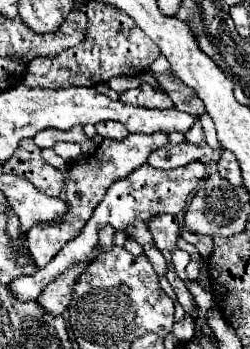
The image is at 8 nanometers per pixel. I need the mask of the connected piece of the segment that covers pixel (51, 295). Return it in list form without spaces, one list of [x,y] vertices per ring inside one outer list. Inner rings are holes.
[[[78,265],[78,269],[70,269],[70,273],[62,273],[62,277],[58,277],[58,281],[54,281],[54,285],[48,285],[42,291],[42,295],[38,297],[38,305],[54,317],[62,315],[70,303],[70,293],[72,293],[74,281],[82,275],[82,269],[86,269],[86,265]]]

